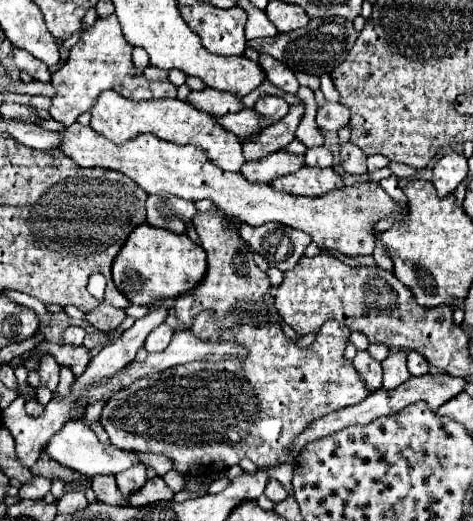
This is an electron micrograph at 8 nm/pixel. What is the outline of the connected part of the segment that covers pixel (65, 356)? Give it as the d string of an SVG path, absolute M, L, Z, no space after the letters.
M46 340L34 350L24 353L23 360L28 360L41 352L52 354L56 358L56 362L60 366L68 366L74 372L74 376L80 376L86 370L88 362L92 360L90 350L86 346L58 346L58 344Z

